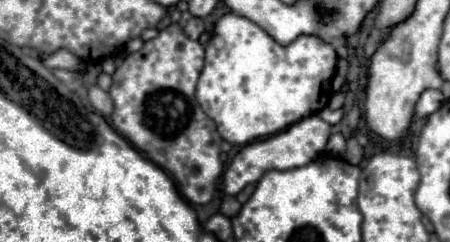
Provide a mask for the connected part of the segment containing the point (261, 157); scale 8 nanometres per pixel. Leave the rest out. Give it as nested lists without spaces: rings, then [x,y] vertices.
[[[312,115],[312,117],[300,119],[298,123],[290,125],[288,129],[284,129],[284,131],[280,131],[268,139],[244,145],[236,153],[236,157],[232,159],[228,169],[224,171],[224,191],[230,195],[236,195],[248,183],[260,181],[260,177],[270,169],[286,171],[286,169],[296,169],[296,167],[302,167],[302,165],[314,161],[324,151],[328,137],[330,137],[330,125],[326,121],[322,121],[318,115]]]

